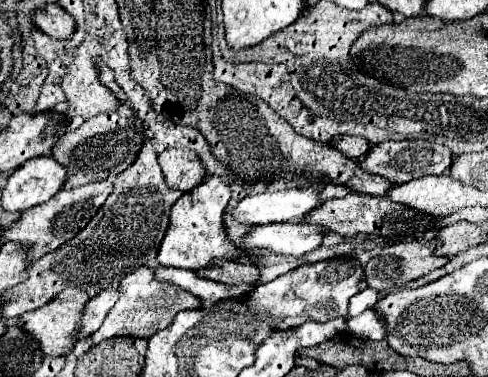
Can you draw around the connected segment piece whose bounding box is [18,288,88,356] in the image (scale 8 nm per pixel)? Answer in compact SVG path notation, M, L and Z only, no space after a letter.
M66 288L62 290L54 300L50 300L48 304L44 304L42 308L36 308L32 312L26 312L20 320L18 326L24 328L40 346L40 350L44 354L50 356L64 356L76 342L74 338L74 330L78 326L78 314L82 312L82 306L86 304L88 294L84 290L78 288Z

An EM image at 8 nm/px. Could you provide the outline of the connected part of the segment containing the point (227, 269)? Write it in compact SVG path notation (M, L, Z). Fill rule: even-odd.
M212 260L206 268L196 270L200 278L208 278L224 284L254 284L258 278L258 268L254 264L244 264L236 260Z

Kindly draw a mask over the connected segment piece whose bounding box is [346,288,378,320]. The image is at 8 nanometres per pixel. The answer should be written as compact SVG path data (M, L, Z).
M366 288L366 290L358 292L356 296L352 296L352 298L350 298L346 320L360 316L360 314L362 314L366 308L374 306L376 302L378 302L378 292L376 292L376 290L372 290L372 288Z

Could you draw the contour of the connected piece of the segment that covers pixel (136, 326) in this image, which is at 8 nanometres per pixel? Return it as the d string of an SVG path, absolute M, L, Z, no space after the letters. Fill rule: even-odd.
M138 268L132 274L128 274L126 278L120 280L118 286L118 302L112 306L112 310L106 314L102 326L90 336L92 346L96 346L98 342L106 340L106 338L114 338L114 336L138 336L138 338L150 338L150 334L162 330L162 326L170 324L170 318L174 318L174 314L182 312L182 310L192 310L200 306L200 300L192 294L188 294L186 290L174 286L174 284L166 284L166 282L156 282L154 274L150 268Z

